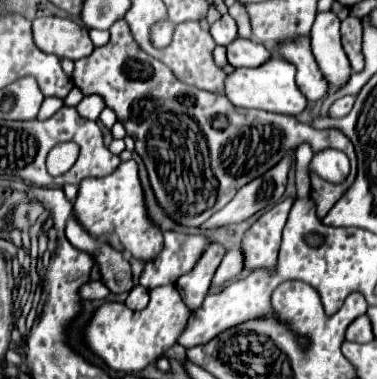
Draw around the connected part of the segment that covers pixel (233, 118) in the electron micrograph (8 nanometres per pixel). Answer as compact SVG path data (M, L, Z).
M124 18L112 24L110 34L106 46L94 48L92 56L76 62L72 80L84 94L100 94L106 100L106 106L116 112L128 136L136 142L136 152L146 164L158 202L178 224L204 224L212 214L226 206L244 184L262 176L282 158L282 154L294 150L302 142L310 142L314 152L338 148L348 154L352 162L352 174L342 184L328 184L312 178L310 194L320 218L324 218L344 196L348 186L354 184L356 154L350 138L342 130L316 130L310 124L298 122L294 116L236 108L226 96L182 84L170 68L160 60L150 58L138 46Z

